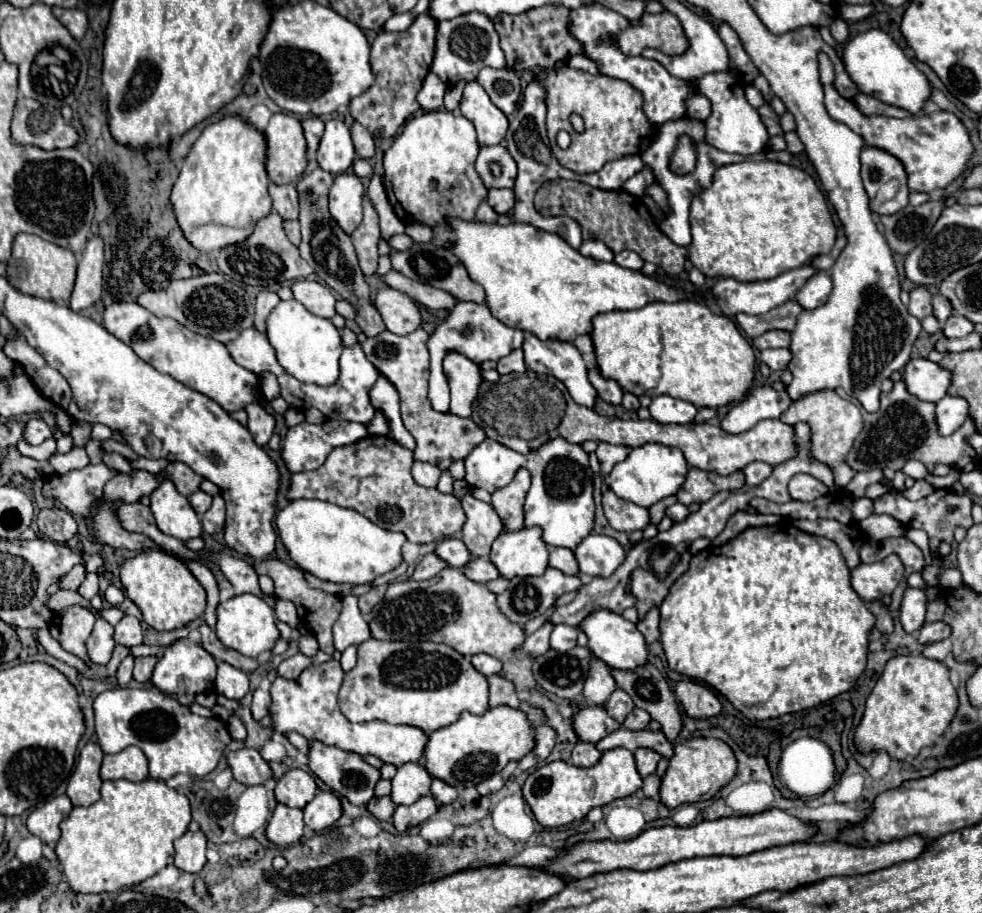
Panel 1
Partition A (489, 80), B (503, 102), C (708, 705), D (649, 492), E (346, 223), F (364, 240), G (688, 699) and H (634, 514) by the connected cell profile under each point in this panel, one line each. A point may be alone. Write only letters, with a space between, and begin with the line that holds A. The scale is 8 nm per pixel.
A B
C G
D
E
F
H

